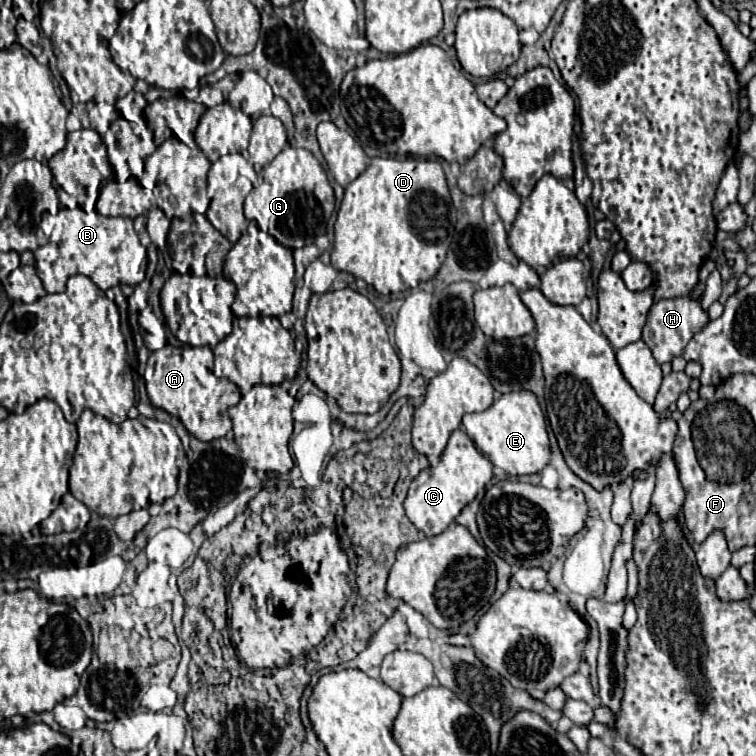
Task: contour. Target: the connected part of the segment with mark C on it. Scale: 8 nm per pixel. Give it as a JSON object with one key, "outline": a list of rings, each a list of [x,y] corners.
{"outline":[[[455,430],[449,438],[449,444],[441,460],[429,470],[421,472],[411,482],[411,488],[405,500],[405,514],[413,522],[413,526],[419,532],[423,532],[427,538],[437,536],[455,522],[459,512],[469,502],[475,500],[479,490],[489,486],[491,478],[493,478],[493,464],[489,462],[489,458],[475,448],[475,444],[469,440],[469,436],[463,430]]]}

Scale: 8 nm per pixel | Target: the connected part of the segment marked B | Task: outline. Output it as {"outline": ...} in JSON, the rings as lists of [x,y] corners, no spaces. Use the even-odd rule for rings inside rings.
{"outline":[[[97,200],[85,208],[75,208],[75,210],[69,210],[67,206],[59,204],[60,209],[56,216],[47,212],[43,214],[37,228],[37,236],[47,238],[47,244],[35,250],[35,268],[37,268],[37,276],[43,282],[43,288],[49,294],[63,292],[67,278],[73,274],[89,276],[101,290],[109,290],[119,284],[137,286],[145,278],[147,252],[139,244],[139,236],[134,230],[133,220],[101,216],[96,210],[96,202]]]}

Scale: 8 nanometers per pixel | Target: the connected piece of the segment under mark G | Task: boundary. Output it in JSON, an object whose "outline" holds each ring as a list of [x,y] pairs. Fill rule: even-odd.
{"outline":[[[285,146],[275,160],[263,168],[263,184],[253,188],[245,198],[245,218],[257,222],[263,232],[269,232],[285,248],[303,248],[325,234],[327,222],[335,210],[335,194],[329,178],[317,158],[305,148]]]}

